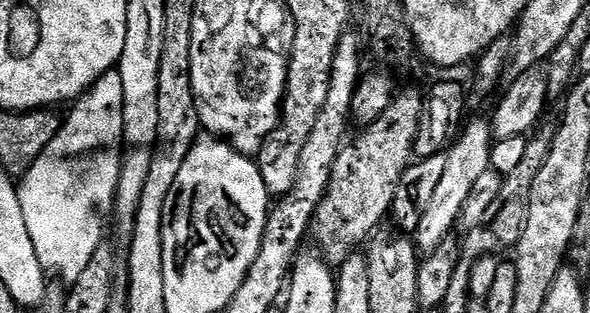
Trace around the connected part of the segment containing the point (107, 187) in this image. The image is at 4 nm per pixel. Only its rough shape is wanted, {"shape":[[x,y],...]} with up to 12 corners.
{"shape":[[122,77],[79,99],[18,183],[45,272],[72,284],[105,238]]}

